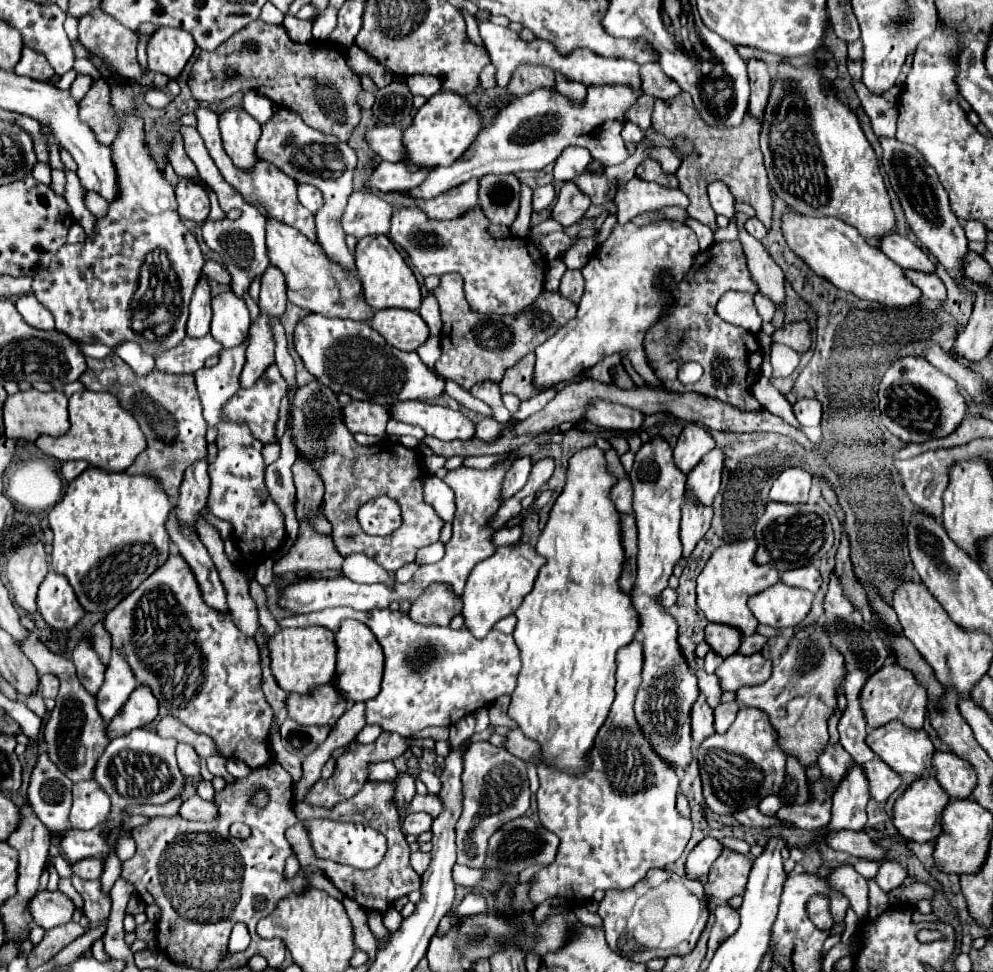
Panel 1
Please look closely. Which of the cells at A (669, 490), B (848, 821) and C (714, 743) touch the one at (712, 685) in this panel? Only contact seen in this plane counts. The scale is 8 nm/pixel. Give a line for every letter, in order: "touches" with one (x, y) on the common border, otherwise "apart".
A: touches (697, 681)
B: apart
C: apart

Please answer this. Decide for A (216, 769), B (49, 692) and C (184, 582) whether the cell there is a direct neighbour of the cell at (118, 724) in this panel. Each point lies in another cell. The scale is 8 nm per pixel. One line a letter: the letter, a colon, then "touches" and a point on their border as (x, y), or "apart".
A: apart
B: apart
C: touches (151, 691)

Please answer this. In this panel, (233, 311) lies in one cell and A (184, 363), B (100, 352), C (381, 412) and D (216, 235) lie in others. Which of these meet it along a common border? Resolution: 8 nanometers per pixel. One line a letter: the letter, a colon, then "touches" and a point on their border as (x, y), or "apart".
A: touches (216, 340)
B: apart
C: apart
D: touches (235, 295)

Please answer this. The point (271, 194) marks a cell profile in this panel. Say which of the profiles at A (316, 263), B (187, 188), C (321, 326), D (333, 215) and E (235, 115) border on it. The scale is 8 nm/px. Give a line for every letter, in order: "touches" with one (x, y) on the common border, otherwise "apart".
A: touches (294, 227)
B: apart
C: apart
D: touches (279, 170)
E: touches (227, 153)

